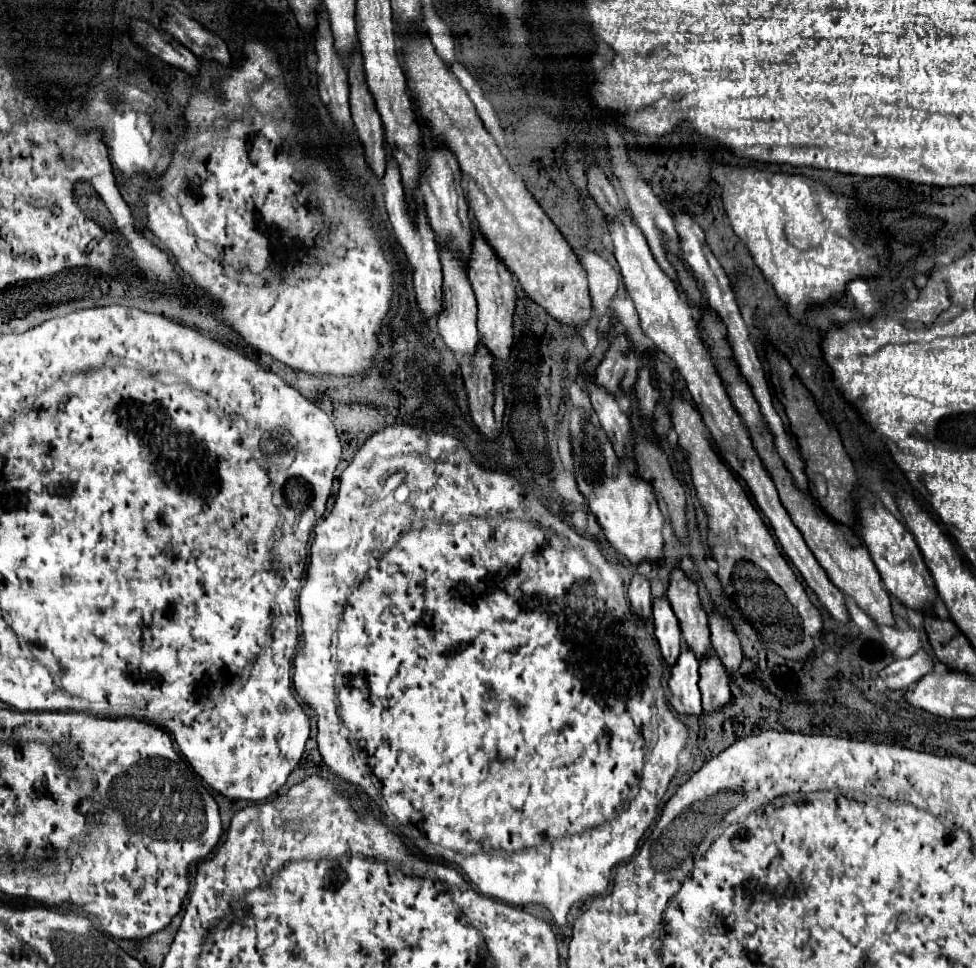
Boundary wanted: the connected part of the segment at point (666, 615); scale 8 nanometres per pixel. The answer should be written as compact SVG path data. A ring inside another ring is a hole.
M660 596L660 598L654 598L652 602L652 610L654 610L654 628L656 628L656 638L660 642L660 648L662 648L662 656L664 660L672 666L680 654L680 624L678 624L678 618L666 598Z

